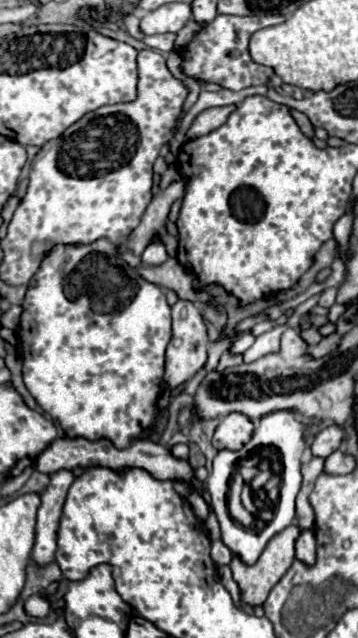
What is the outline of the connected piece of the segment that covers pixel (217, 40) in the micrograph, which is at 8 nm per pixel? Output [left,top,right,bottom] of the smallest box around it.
[182,16,282,90]

